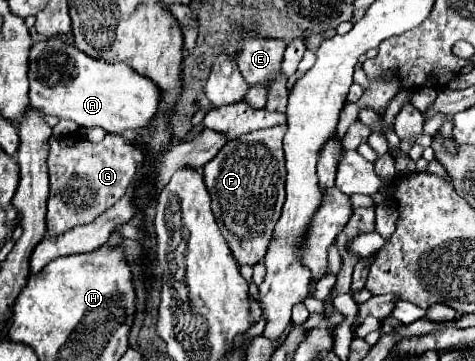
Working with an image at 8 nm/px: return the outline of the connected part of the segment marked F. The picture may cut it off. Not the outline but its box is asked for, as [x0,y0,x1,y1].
[203,126,287,266]

